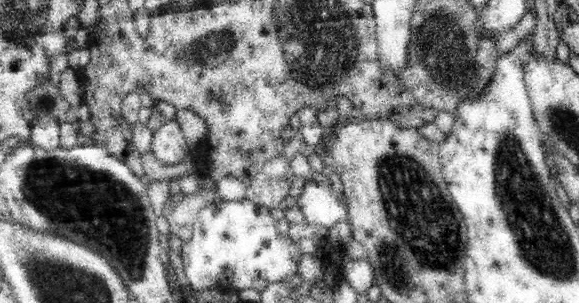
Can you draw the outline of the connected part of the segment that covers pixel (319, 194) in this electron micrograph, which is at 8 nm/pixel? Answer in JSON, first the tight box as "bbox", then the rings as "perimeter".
{"bbox":[297,181,349,229],"perimeter":[[[312,181],[306,182],[297,204],[308,224],[321,224],[329,229],[348,220],[349,204],[342,192],[324,188]]]}

